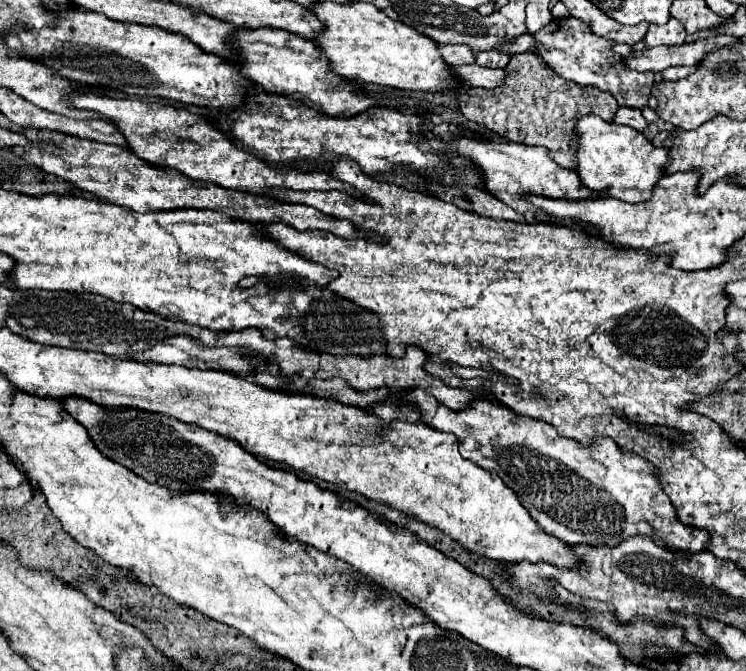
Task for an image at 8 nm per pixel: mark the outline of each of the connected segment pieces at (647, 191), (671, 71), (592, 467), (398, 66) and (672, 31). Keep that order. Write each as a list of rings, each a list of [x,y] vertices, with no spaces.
[[[585,115],[577,121],[573,145],[577,147],[577,173],[583,185],[591,191],[627,203],[649,199],[655,181],[663,175],[663,167],[669,161],[669,151],[665,147],[651,145],[643,133],[625,125],[607,123],[595,115]]]
[[[669,67],[669,69],[661,71],[661,77],[663,77],[665,81],[677,81],[677,79],[687,77],[687,75],[693,73],[693,71],[695,71],[695,67],[691,67],[691,69],[687,69],[687,67]]]
[[[411,393],[411,397],[415,397],[415,401],[419,401],[419,409],[423,409],[423,423],[433,425],[433,429],[437,431],[453,433],[459,439],[461,455],[481,465],[483,469],[497,471],[503,483],[517,493],[519,501],[531,513],[531,517],[543,529],[547,529],[547,533],[559,537],[561,541],[569,545],[617,547],[627,537],[647,535],[659,547],[667,547],[673,551],[685,551],[685,553],[707,551],[711,535],[705,529],[683,525],[677,519],[675,507],[671,505],[659,481],[657,467],[643,461],[643,457],[631,457],[631,453],[623,453],[611,437],[599,439],[591,447],[583,447],[575,439],[559,437],[551,425],[539,419],[507,413],[507,409],[491,405],[491,401],[475,401],[471,409],[465,409],[463,413],[453,413],[445,405],[439,405],[435,397],[427,397],[427,393]]]
[[[315,3],[309,11],[323,23],[323,31],[313,39],[327,57],[329,67],[349,81],[377,83],[411,91],[441,91],[459,87],[451,69],[439,57],[437,43],[417,33],[401,21],[389,19],[371,3]]]
[[[673,17],[665,23],[665,25],[649,25],[649,31],[645,35],[645,47],[657,47],[657,45],[681,45],[685,41],[685,29],[683,25],[679,25],[679,21],[675,21]]]

